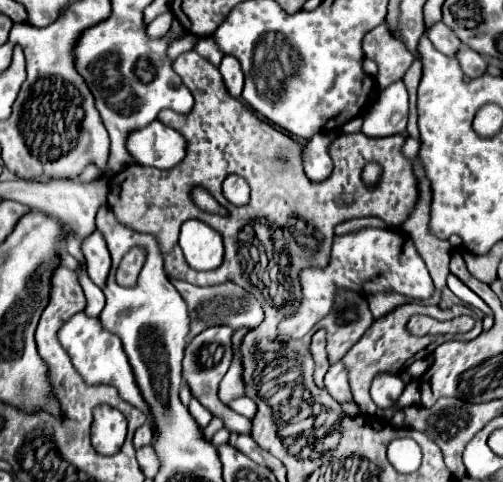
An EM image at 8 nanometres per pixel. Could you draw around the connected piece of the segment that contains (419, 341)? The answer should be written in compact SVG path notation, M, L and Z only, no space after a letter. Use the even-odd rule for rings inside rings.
M404 304L404 306L398 306L396 310L392 310L390 314L374 320L374 324L364 332L364 336L348 350L348 354L342 358L342 364L346 366L348 370L348 380L350 380L350 390L352 390L352 396L354 396L354 402L360 406L360 410L364 414L374 414L376 412L376 404L370 400L370 384L372 380L378 376L378 374L398 374L402 372L404 368L408 368L414 360L422 360L426 356L430 356L434 352L434 348L446 340L452 340L452 338L444 338L444 336L414 336L408 332L406 324L408 324L408 318L414 316L414 314L426 314L426 316L436 316L438 320L450 320L454 316L460 316L460 314L468 314L476 320L476 326L474 330L470 330L468 334L462 334L460 338L456 336L456 340L470 340L474 336L480 334L480 326L482 326L482 318L478 318L468 306L452 306L448 308L446 312L440 312L442 308L438 306L424 306L424 304ZM432 310L438 310L438 312L432 312ZM440 316L446 316L446 318L440 318Z

